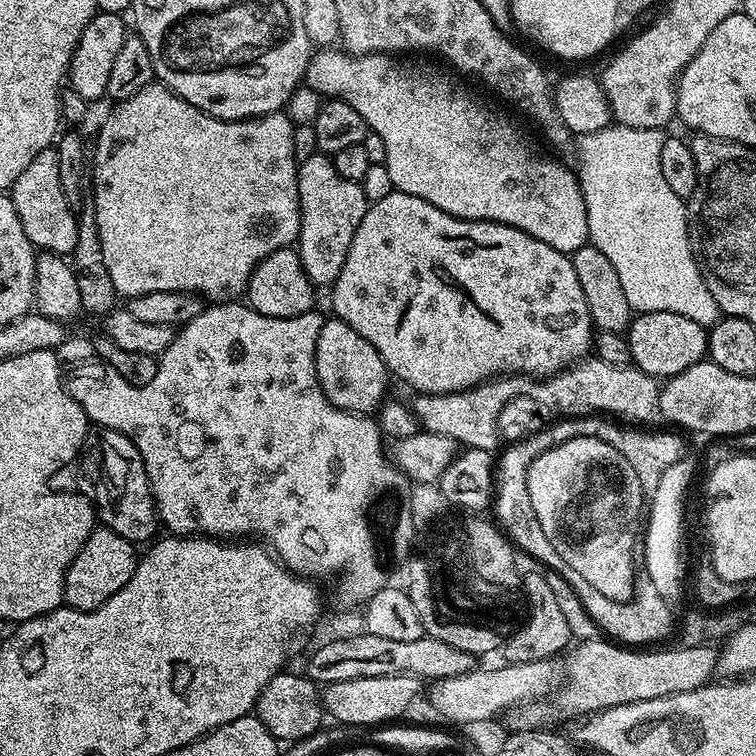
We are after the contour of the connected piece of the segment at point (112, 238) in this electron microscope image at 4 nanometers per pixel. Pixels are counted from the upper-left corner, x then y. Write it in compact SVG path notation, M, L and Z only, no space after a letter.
M159 82L147 84L134 98L113 103L112 113L104 120L100 128L100 137L94 144L94 155L90 160L90 185L93 194L90 203L96 207L94 228L102 238L102 258L110 274L113 289L131 298L138 294L154 294L154 290L171 292L194 292L208 302L232 302L245 295L248 280L254 270L274 250L291 248L300 238L300 199L298 198L298 161L294 154L294 120L284 116L283 111L271 112L265 116L256 116L252 120L219 120L207 116L190 102Z

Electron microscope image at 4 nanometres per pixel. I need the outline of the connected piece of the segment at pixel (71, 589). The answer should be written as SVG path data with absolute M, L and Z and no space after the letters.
M103 526L93 528L82 550L78 550L74 562L70 562L68 567L64 579L64 604L80 612L89 612L102 606L102 602L118 594L118 590L122 590L126 582L130 582L136 569L137 559L137 545L122 538L122 534L114 534L114 530Z

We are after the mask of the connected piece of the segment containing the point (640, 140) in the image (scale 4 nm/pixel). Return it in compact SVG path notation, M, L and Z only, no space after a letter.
M613 122L607 128L590 132L575 141L576 160L580 163L578 179L586 202L588 239L614 266L633 313L682 314L709 329L718 323L722 313L718 302L714 302L714 294L706 290L706 282L692 253L685 197L674 194L666 178L662 178L661 155L665 138L666 132L662 128L631 128Z

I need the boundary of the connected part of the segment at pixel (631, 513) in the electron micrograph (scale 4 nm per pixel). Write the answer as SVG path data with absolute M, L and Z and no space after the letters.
M572 440L572 444L564 444L564 448L548 452L548 456L540 456L536 468L532 468L532 504L536 504L536 512L540 512L544 532L548 532L552 544L564 552L564 560L568 560L572 568L580 568L598 594L623 602L632 598L636 585L638 569L632 564L632 543L635 540L637 543L636 531L639 533L642 528L646 493L630 462L620 460L612 449L596 444L596 440Z

